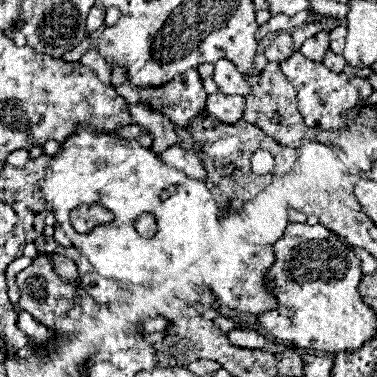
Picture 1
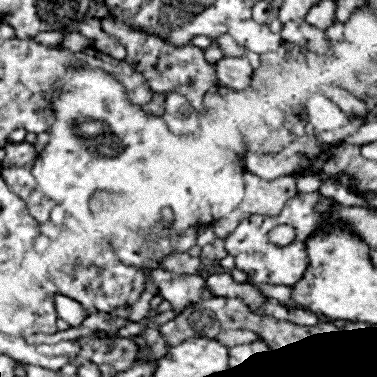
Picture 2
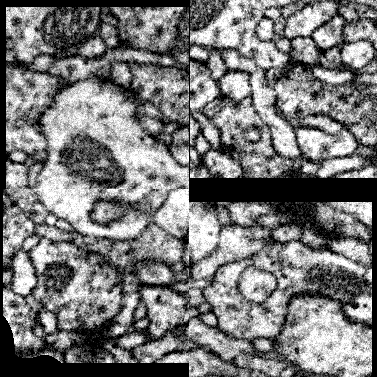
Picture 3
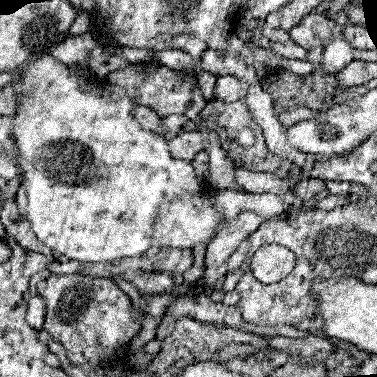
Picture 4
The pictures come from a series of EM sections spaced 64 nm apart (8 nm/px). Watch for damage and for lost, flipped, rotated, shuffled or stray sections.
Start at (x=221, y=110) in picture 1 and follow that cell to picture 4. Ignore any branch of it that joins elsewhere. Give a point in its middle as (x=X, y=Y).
(x=230, y=89)

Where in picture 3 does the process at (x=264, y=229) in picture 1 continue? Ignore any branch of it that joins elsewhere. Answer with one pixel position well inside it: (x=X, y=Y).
(x=238, y=243)

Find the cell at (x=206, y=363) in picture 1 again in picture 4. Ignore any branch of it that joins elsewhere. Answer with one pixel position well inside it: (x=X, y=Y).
(x=259, y=367)

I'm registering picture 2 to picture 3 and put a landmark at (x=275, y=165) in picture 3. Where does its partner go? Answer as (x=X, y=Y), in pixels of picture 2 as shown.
(x=288, y=139)

